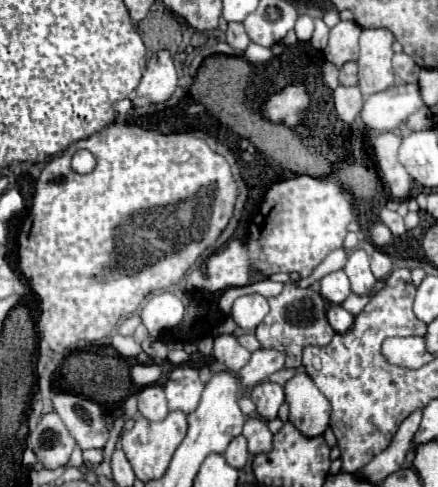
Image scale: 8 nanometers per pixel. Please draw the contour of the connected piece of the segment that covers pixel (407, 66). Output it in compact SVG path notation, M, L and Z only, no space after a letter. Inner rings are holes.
M394 53L392 65L394 65L394 71L398 73L398 77L400 77L404 83L416 83L416 81L418 81L420 67L418 67L406 53Z

